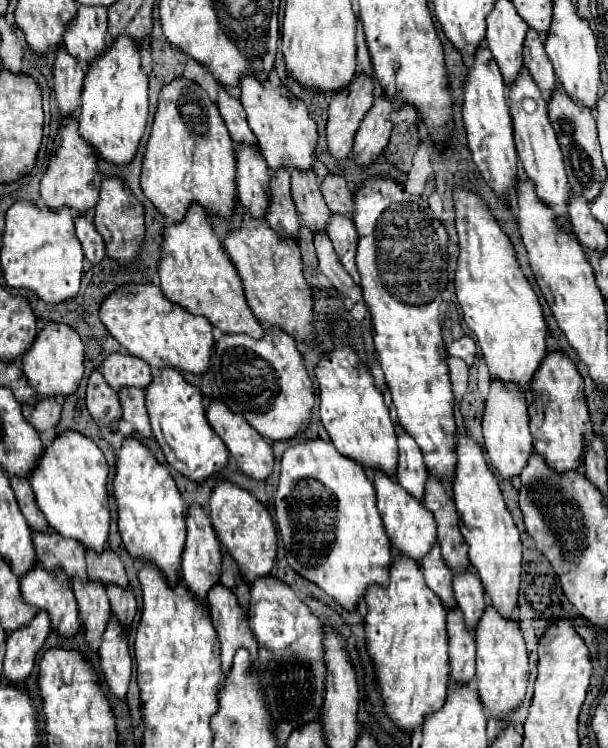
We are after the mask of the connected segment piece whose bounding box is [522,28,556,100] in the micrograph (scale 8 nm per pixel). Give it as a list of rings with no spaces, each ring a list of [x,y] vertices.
[[[528,28],[528,32],[526,32],[522,54],[524,54],[524,66],[530,70],[532,78],[536,80],[538,88],[542,90],[542,96],[548,100],[550,92],[554,90],[556,76],[554,76],[552,62],[544,50],[544,42],[534,28]]]

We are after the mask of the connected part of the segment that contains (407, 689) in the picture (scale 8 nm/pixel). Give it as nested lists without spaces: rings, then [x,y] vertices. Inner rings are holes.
[[[400,554],[392,558],[388,584],[370,584],[364,598],[368,604],[366,642],[376,664],[386,712],[398,726],[412,732],[416,724],[424,722],[428,712],[438,710],[446,700],[450,680],[446,608],[438,596],[426,588],[418,562]]]

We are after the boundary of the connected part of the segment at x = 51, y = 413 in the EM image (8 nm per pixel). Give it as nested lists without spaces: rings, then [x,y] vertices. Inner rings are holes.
[[[46,396],[42,400],[36,400],[36,404],[22,404],[24,418],[38,430],[44,432],[48,428],[54,428],[58,424],[62,406],[54,396]]]

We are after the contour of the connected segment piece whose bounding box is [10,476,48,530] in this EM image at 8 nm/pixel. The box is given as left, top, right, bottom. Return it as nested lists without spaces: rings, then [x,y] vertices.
[[[10,476],[10,484],[12,484],[12,490],[14,490],[16,500],[20,504],[20,510],[24,514],[24,518],[28,520],[28,524],[32,528],[38,528],[38,530],[46,528],[48,526],[46,518],[42,516],[42,512],[40,512],[40,508],[36,504],[36,498],[34,498],[34,494],[30,490],[30,484],[20,476]]]

